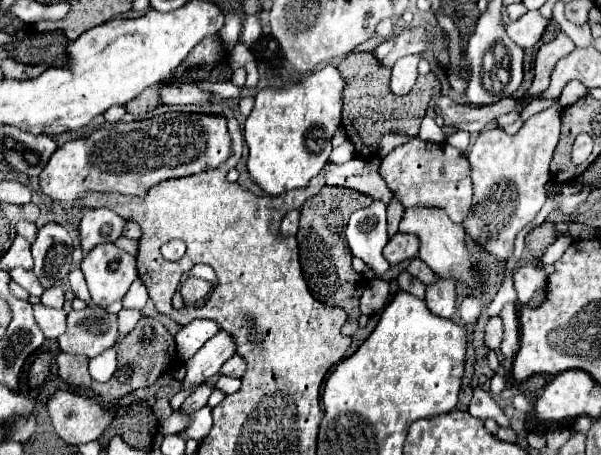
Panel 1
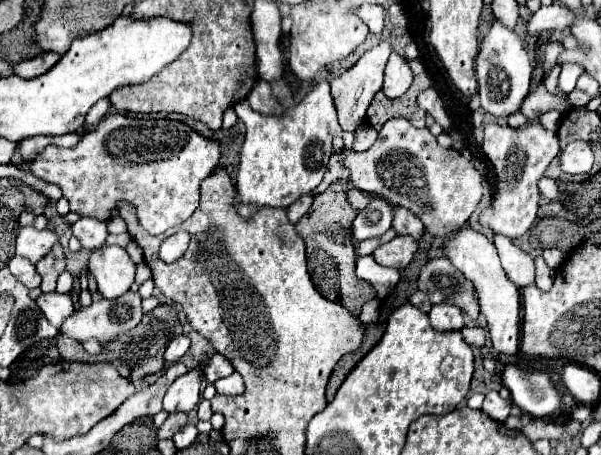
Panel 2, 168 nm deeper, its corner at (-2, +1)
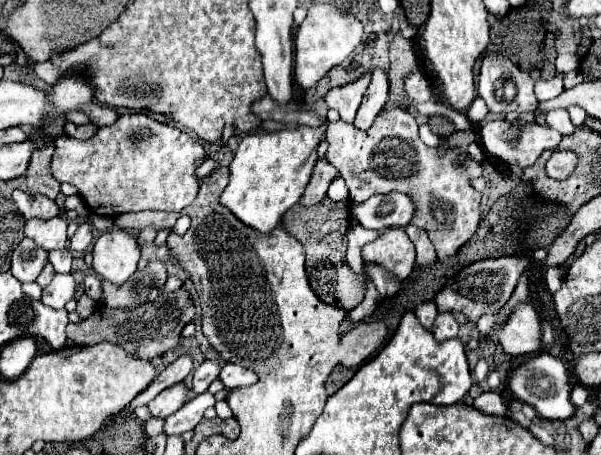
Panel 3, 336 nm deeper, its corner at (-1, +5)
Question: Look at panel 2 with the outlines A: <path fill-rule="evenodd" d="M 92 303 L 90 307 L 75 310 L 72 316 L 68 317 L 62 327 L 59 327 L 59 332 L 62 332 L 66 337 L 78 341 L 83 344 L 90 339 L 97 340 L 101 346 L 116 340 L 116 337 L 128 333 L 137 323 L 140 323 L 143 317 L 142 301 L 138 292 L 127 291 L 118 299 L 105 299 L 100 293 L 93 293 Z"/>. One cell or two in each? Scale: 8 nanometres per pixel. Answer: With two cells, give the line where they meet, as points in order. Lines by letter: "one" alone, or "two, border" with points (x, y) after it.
A: one

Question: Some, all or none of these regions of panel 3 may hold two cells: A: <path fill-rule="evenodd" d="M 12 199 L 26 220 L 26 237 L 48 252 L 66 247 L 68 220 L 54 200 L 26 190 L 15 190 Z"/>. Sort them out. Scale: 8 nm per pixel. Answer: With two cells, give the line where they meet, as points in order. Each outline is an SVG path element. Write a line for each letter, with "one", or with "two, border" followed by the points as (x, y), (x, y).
A: two, border (62, 213), (46, 219), (33, 217), (26, 220)

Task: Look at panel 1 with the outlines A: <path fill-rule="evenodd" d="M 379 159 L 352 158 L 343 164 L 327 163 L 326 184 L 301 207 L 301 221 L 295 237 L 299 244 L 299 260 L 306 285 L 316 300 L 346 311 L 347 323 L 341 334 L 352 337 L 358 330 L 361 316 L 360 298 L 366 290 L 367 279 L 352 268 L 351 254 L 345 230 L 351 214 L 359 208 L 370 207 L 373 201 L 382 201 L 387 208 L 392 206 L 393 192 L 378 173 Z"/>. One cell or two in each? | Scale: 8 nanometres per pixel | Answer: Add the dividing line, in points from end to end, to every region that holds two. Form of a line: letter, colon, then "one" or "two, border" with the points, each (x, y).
A: two, border (325, 184), (343, 185), (357, 192), (365, 193), (373, 200)

